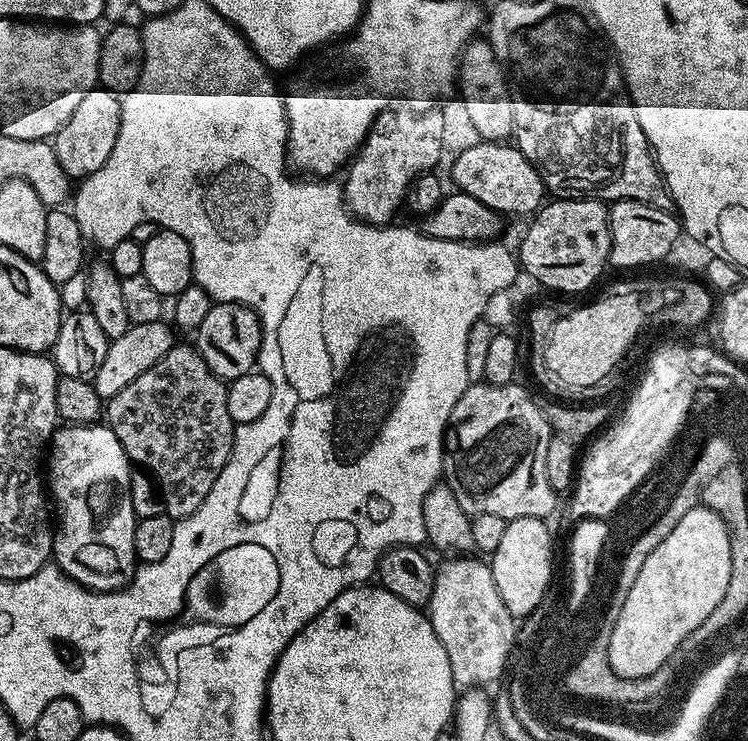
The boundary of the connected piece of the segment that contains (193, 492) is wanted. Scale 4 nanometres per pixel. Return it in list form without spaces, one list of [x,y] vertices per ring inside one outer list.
[[[176,342],[173,343],[172,349],[168,353],[162,358],[158,358],[158,362],[154,362],[154,366],[150,366],[150,370],[142,370],[142,374],[138,374],[138,378],[134,378],[134,382],[130,382],[130,386],[124,387],[123,390],[118,390],[118,394],[114,394],[114,398],[106,401],[107,427],[111,428],[112,433],[118,438],[118,442],[122,446],[124,453],[127,454],[129,461],[133,465],[151,472],[156,477],[156,481],[160,483],[160,489],[164,495],[164,510],[172,520],[185,520],[190,514],[194,514],[194,510],[198,510],[202,506],[202,502],[206,502],[206,494],[210,494],[214,482],[218,482],[218,474],[222,474],[222,470],[230,458],[237,425],[232,423],[230,410],[226,410],[227,393],[228,384],[219,380],[210,370],[210,366],[206,366],[202,354],[196,347],[191,343],[180,344],[180,342]]]

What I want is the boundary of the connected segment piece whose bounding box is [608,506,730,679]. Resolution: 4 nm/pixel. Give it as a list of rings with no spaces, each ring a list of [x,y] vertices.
[[[694,507],[642,562],[642,570],[626,594],[608,648],[614,674],[638,679],[657,672],[683,639],[713,613],[729,583],[730,534],[726,522],[714,510]]]

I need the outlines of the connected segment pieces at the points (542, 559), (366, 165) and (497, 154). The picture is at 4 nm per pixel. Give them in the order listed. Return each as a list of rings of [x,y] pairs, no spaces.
[[[539,516],[530,518],[514,518],[508,521],[506,535],[496,552],[491,553],[490,567],[494,574],[494,586],[498,586],[498,594],[502,594],[502,602],[506,602],[506,610],[514,618],[525,618],[532,614],[540,604],[545,603],[544,595],[548,592],[548,583],[552,580],[552,532]]]
[[[380,112],[368,131],[367,138],[360,145],[359,152],[347,165],[348,177],[342,180],[345,205],[353,216],[365,224],[388,226],[393,223],[396,211],[402,208],[408,195],[408,188],[414,178],[422,172],[431,172],[444,156],[444,116],[440,112]]]
[[[475,142],[464,148],[452,164],[452,180],[459,191],[478,198],[490,210],[505,217],[531,217],[540,211],[546,200],[544,177],[540,169],[528,161],[526,154],[508,142]]]

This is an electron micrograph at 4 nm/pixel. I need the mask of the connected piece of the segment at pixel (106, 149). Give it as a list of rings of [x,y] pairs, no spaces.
[[[91,88],[78,102],[74,114],[56,131],[54,147],[58,154],[58,162],[62,162],[62,170],[73,181],[79,182],[85,176],[94,174],[110,158],[110,150],[114,150],[114,142],[118,139],[118,126],[122,126],[121,97],[108,88]]]

